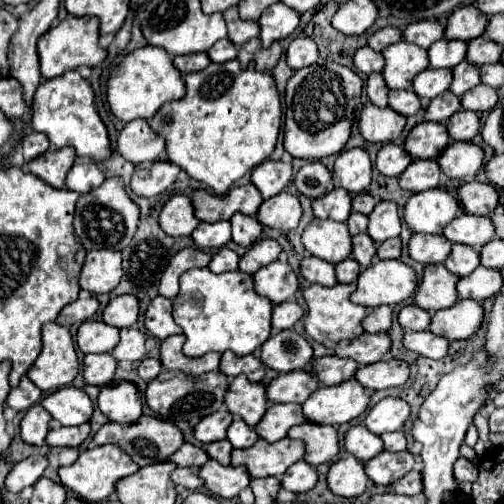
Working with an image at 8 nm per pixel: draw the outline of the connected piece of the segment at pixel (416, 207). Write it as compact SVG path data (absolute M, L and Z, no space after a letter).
M429 189L413 193L405 203L403 219L413 233L439 235L451 219L459 213L459 203L443 189Z

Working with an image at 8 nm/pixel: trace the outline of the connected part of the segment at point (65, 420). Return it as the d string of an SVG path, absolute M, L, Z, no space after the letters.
M61 387L41 401L43 409L61 425L83 425L91 419L93 405L83 389Z

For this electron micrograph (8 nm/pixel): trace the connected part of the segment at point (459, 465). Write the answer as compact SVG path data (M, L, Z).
M459 457L459 459L455 461L455 465L453 465L453 473L455 473L455 479L457 479L459 483L465 483L465 481L471 481L471 483L473 483L473 479L475 479L475 475L477 475L477 465L471 463L471 461L465 459L465 457Z

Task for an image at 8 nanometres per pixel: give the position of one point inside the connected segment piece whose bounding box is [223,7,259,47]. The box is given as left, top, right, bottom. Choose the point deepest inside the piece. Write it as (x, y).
(240, 31)

